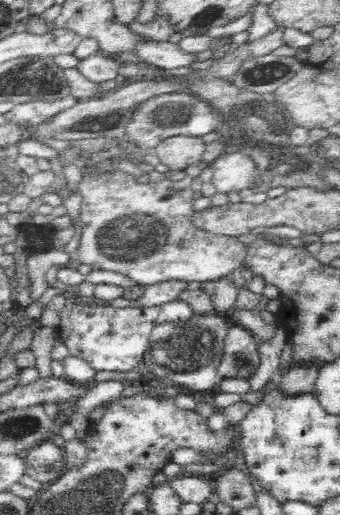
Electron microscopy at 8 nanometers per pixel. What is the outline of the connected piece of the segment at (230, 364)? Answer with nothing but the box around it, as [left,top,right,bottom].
[218,326,260,383]

